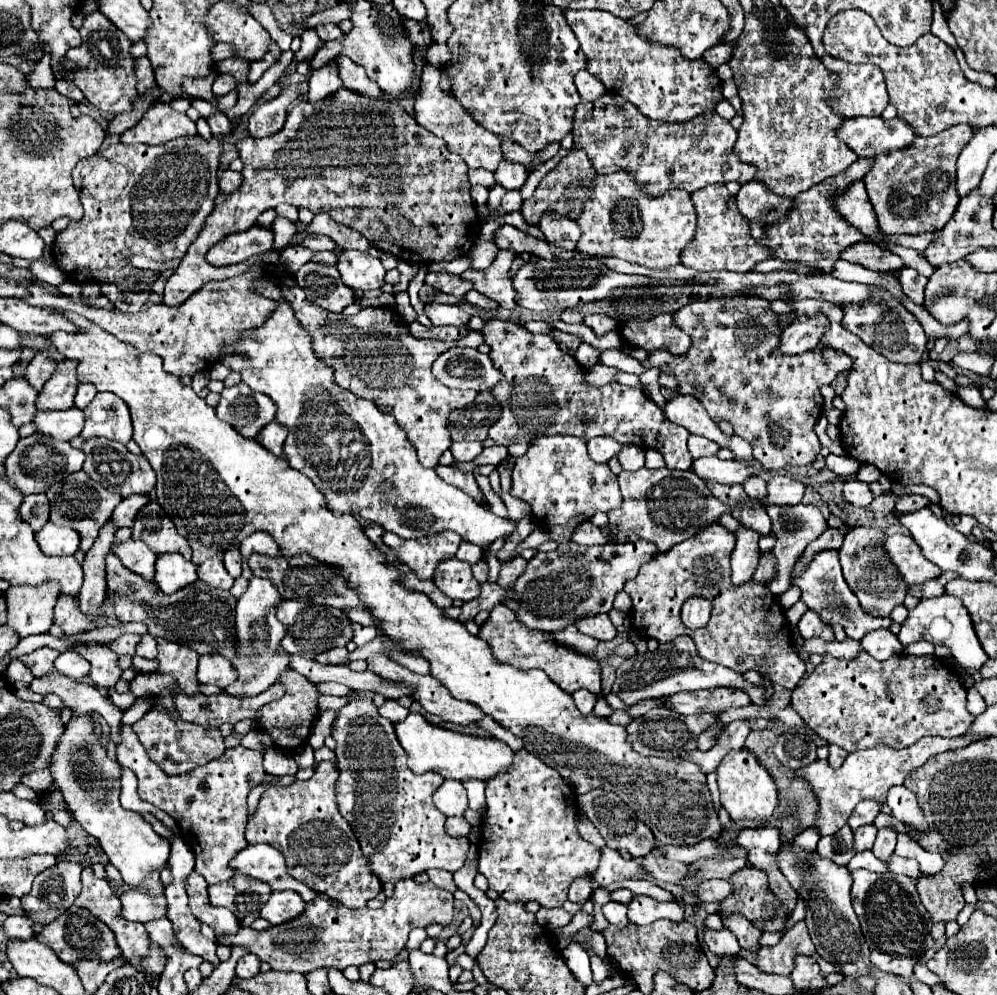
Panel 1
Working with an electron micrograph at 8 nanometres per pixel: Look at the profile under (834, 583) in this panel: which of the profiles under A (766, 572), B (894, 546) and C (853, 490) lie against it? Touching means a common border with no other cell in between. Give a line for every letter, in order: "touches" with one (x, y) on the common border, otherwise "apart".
A: apart
B: apart
C: apart

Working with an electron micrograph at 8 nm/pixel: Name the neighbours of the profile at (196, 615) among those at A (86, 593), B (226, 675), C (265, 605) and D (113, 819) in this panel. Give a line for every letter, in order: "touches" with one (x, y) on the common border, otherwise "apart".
A: touches (105, 574)
B: touches (217, 653)
C: touches (235, 630)
D: apart

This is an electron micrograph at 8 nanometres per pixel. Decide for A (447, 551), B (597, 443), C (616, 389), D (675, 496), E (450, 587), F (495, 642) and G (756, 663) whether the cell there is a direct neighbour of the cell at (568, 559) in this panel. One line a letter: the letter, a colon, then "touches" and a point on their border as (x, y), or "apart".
A: apart
B: apart
C: apart
D: touches (636, 540)
E: touches (477, 597)
F: touches (528, 627)
G: touches (638, 570)

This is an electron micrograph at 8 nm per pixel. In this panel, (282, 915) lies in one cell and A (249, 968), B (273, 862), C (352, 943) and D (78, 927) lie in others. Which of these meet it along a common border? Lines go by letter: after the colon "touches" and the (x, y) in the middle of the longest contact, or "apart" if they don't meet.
A: apart
B: touches (293, 890)
C: touches (292, 918)
D: apart

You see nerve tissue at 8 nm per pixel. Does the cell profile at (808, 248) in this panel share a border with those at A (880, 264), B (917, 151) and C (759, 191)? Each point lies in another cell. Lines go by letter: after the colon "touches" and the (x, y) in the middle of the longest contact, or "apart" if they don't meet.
A: touches (849, 246)
B: touches (869, 169)
C: touches (784, 216)

